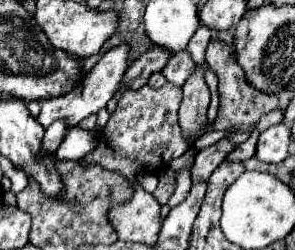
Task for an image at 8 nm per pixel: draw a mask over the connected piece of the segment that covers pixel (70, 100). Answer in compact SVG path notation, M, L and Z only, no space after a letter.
M121 43L121 47L113 47L109 49L101 59L99 63L85 75L85 79L73 87L69 93L65 95L59 95L59 97L53 97L53 99L45 99L43 101L43 113L39 113L37 121L43 123L43 127L49 127L53 121L57 119L65 119L69 125L77 125L81 119L89 117L91 113L97 113L99 109L103 109L109 99L121 89L121 83L123 83L123 75L125 71L129 69L129 47L125 47L125 43Z

